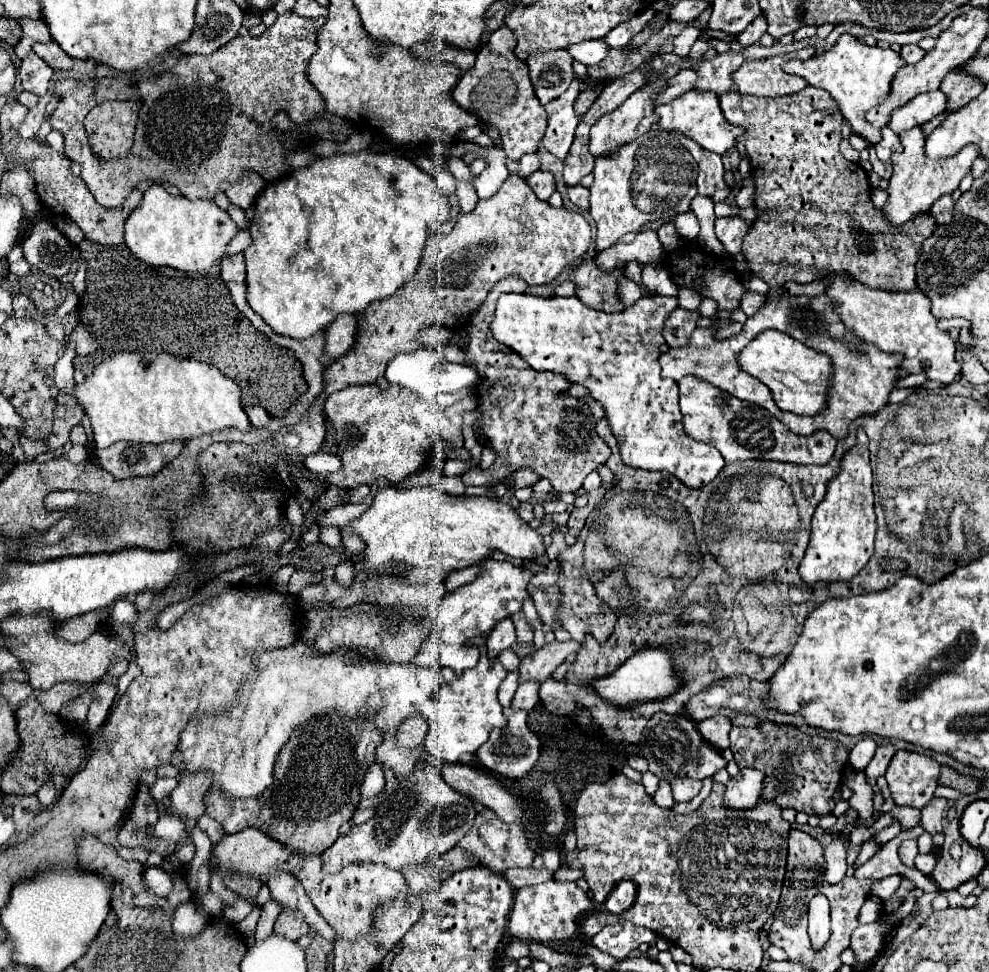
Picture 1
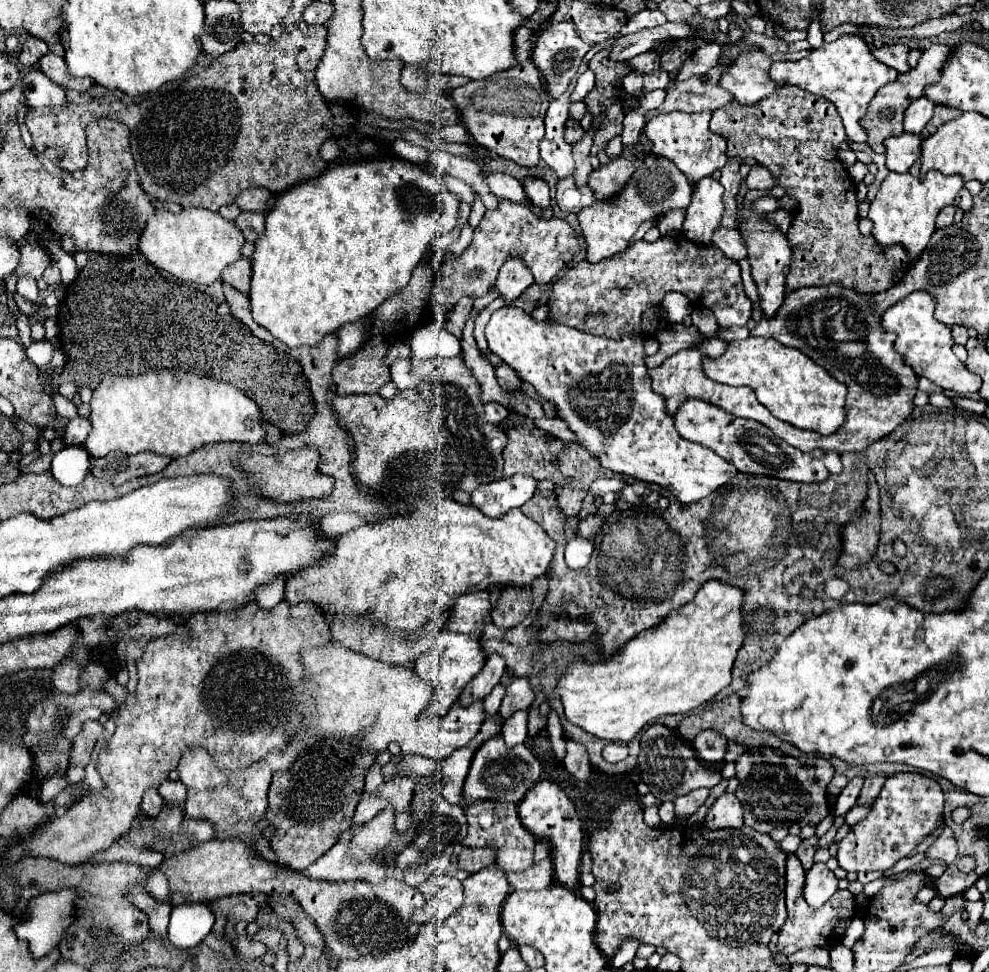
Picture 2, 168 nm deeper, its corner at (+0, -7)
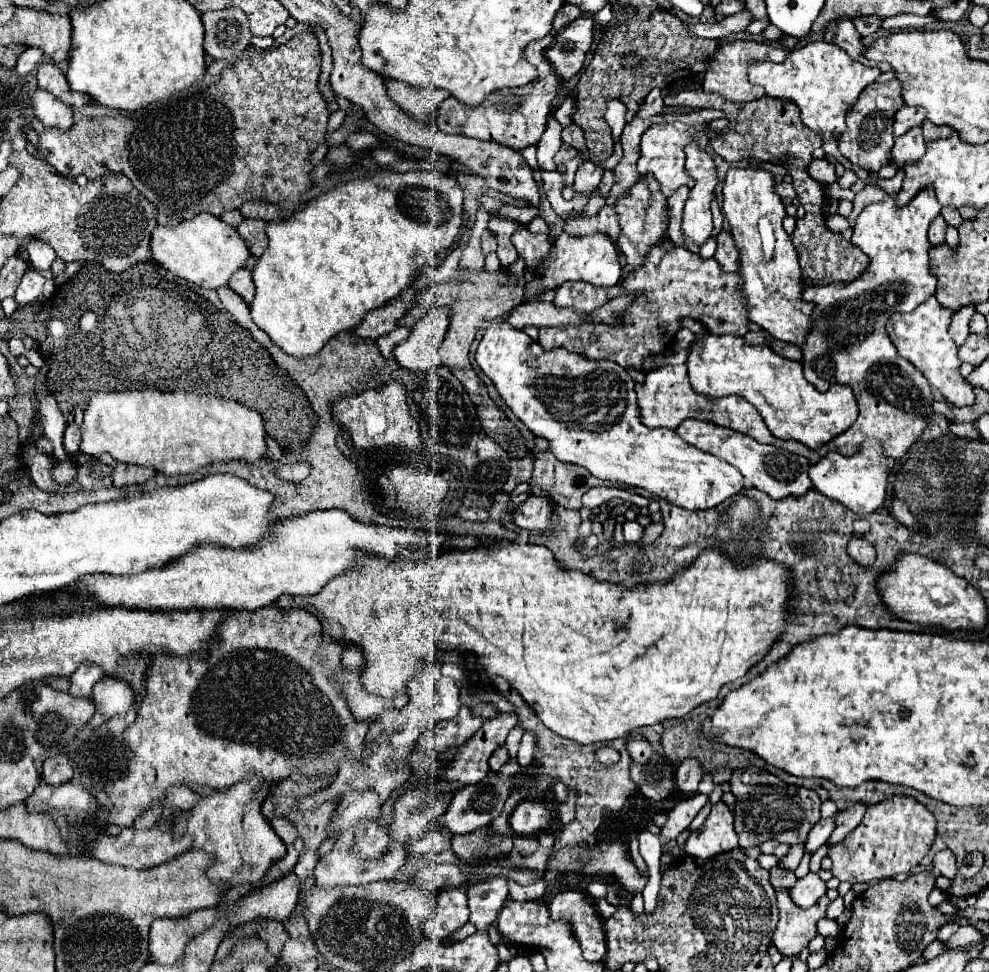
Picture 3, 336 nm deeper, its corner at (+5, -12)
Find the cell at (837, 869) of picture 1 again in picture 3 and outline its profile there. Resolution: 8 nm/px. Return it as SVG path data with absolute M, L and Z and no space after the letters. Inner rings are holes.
M810 872L808 876L800 878L794 888L790 888L790 898L792 898L792 902L794 902L796 906L800 906L800 908L810 908L810 906L814 906L814 904L818 902L818 898L824 896L826 892L828 892L826 882L824 882L818 874Z

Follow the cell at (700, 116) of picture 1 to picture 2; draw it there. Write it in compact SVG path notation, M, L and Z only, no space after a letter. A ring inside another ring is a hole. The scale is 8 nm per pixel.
M673 111L673 113L657 115L655 119L651 119L647 127L643 129L643 135L653 143L651 153L657 159L663 157L671 161L683 175L687 175L689 181L699 181L703 177L713 175L713 171L721 169L727 163L727 155L725 155L727 141L721 135L711 133L709 121L711 121L709 111L695 113L695 115Z

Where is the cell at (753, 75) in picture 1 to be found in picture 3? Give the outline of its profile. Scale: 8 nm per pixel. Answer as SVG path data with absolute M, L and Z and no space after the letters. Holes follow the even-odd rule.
M742 40L740 42L722 44L716 50L716 54L712 56L712 62L710 62L708 70L706 70L704 90L708 94L720 94L728 102L748 102L748 100L756 100L764 92L748 82L748 66L750 66L750 62L754 62L754 60L780 62L780 60L786 60L788 54L790 54L788 50L776 48L776 46L770 46L770 44L756 44L756 42L742 42Z

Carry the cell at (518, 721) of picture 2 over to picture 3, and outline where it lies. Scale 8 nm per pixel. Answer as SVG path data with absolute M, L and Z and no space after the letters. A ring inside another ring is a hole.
M502 744L502 746L498 746L496 748L496 752L490 756L490 760L488 760L488 764L490 764L490 770L500 770L500 766L504 764L504 762L508 762L508 748L506 748L506 744Z

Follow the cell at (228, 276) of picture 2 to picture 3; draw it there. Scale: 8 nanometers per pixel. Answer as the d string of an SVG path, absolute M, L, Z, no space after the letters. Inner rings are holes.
M240 268L238 272L234 272L234 276L230 278L228 286L236 294L240 294L246 304L252 302L252 298L254 298L254 282L252 282L252 274L250 274L248 268Z

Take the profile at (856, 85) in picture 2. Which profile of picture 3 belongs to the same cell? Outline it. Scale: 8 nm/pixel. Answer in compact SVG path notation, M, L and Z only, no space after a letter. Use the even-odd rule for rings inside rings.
M810 42L794 52L790 52L788 60L776 62L754 62L750 66L750 84L762 86L772 98L790 98L802 114L802 122L820 132L830 132L840 136L846 132L844 116L856 104L860 92L880 78L880 68L864 66L848 56L836 44L830 42Z

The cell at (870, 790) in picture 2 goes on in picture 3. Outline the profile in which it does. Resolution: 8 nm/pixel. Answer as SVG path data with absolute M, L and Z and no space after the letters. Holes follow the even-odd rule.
M856 804L852 808L848 808L846 812L838 812L836 814L836 828L828 840L828 844L838 844L844 836L848 836L862 820L866 812L866 804Z

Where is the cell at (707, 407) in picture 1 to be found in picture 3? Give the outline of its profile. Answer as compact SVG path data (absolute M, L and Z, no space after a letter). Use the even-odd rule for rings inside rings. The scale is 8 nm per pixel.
M684 420L682 428L678 428L676 434L684 442L690 442L692 446L700 448L702 452L714 454L716 458L730 462L740 470L746 484L770 494L772 498L802 496L808 490L812 490L808 476L810 460L804 456L786 452L782 448L774 448L770 444L758 444L756 440L750 440L750 436L742 436L740 432L730 432L728 428L718 428L716 424L706 424L704 420Z

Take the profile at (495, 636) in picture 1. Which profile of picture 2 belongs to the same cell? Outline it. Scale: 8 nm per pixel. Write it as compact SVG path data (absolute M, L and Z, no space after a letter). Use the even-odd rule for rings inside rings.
M491 655L485 663L485 667L481 669L481 673L463 689L461 697L459 697L459 705L461 707L467 707L475 701L483 701L491 689L499 683L501 675L505 671L505 663L503 663L503 657L499 655Z

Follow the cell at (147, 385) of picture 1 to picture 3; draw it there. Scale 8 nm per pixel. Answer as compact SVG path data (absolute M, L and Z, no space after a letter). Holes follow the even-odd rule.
M96 392L84 410L80 452L88 456L108 452L118 462L150 466L172 476L190 474L212 462L256 462L266 456L264 438L262 416L234 400L194 392Z

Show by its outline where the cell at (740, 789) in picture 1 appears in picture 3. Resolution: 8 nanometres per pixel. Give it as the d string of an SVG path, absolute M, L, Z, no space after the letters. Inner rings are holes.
M724 802L712 806L710 816L700 826L700 830L692 832L684 846L680 846L680 854L692 854L698 858L698 864L704 864L708 858L732 850L738 846L738 836L734 832L734 818L730 808Z

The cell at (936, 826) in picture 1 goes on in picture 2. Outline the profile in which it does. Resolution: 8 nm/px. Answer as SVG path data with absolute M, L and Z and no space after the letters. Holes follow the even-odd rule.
M949 827L943 829L943 833L935 839L935 843L925 853L929 859L941 859L947 865L951 865L957 859L957 841Z

